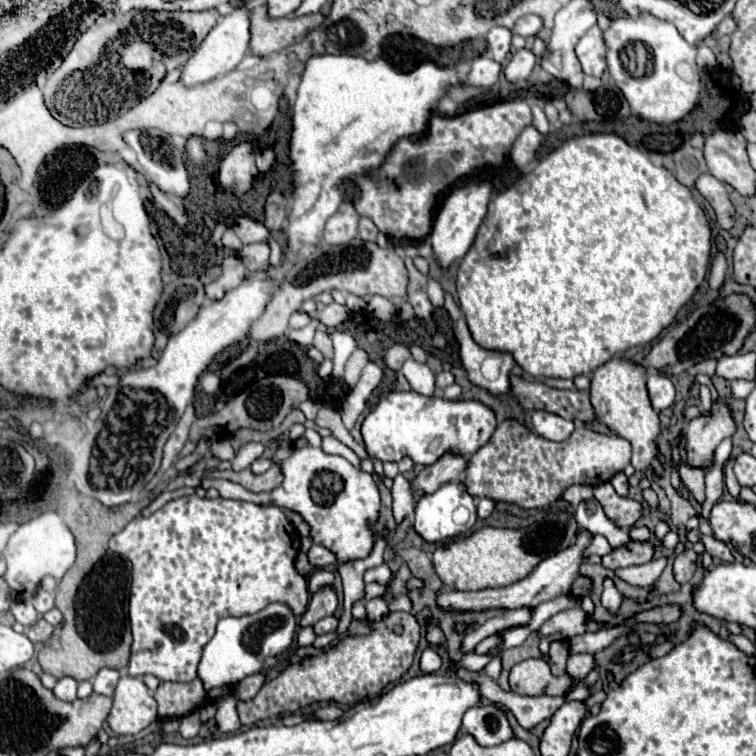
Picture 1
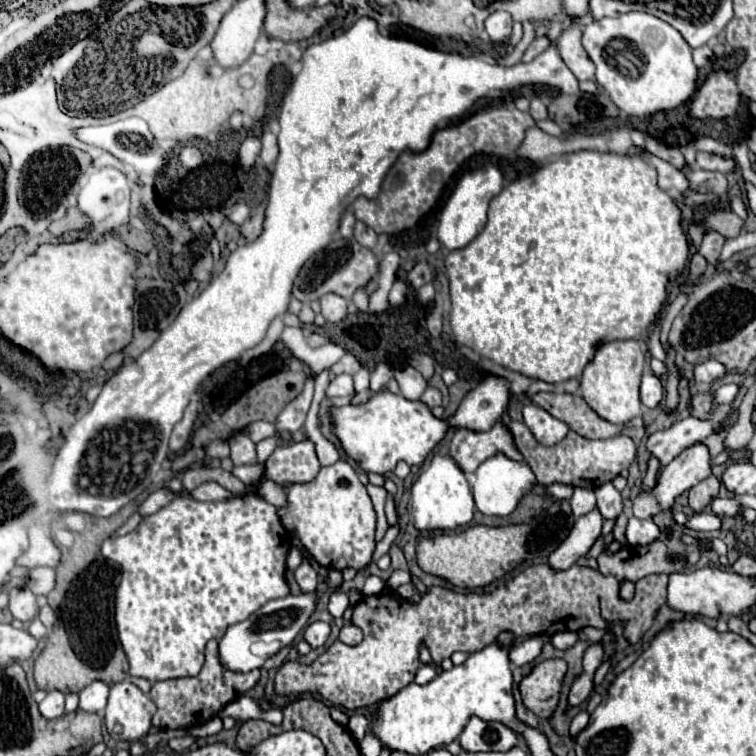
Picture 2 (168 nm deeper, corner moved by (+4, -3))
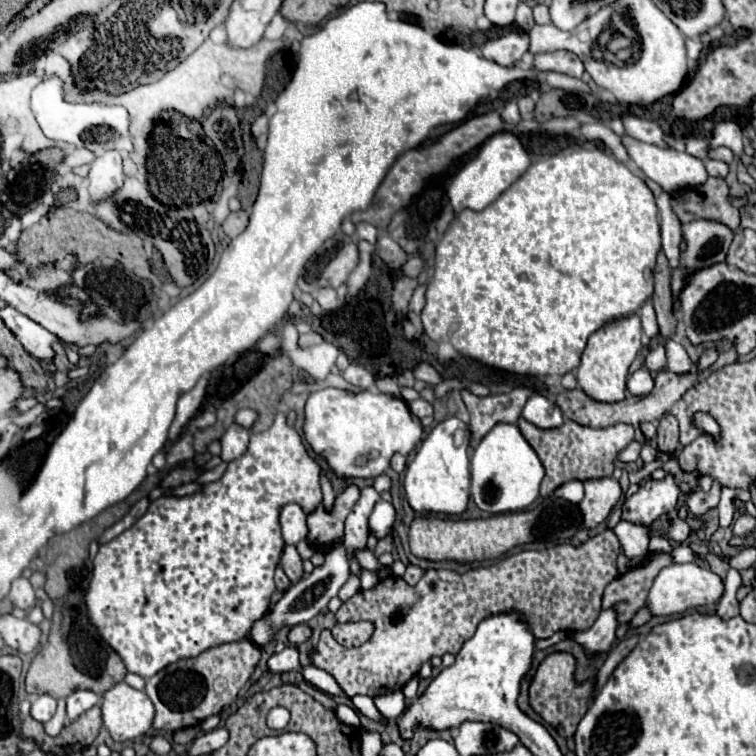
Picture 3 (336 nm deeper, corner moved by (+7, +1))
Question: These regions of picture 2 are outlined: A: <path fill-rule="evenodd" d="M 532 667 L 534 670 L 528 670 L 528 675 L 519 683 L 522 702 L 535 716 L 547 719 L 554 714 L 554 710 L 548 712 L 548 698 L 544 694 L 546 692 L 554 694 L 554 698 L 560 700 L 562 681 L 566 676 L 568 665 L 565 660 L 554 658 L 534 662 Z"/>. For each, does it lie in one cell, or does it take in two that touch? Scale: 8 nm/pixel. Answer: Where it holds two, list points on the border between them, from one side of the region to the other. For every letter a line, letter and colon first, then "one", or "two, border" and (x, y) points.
A: one

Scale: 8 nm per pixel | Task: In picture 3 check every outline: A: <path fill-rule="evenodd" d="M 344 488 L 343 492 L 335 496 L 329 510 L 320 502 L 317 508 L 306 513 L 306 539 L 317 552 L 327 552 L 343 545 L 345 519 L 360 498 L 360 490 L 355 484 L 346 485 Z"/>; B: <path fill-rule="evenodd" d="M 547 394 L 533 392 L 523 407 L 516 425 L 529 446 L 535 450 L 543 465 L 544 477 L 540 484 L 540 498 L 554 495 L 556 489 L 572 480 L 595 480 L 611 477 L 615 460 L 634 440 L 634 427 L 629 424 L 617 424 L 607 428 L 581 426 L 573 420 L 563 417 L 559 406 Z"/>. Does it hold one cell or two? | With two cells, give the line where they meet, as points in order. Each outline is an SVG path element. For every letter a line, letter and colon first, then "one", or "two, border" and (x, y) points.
A: one
B: two, border (521, 417), (543, 429), (558, 427), (565, 418)

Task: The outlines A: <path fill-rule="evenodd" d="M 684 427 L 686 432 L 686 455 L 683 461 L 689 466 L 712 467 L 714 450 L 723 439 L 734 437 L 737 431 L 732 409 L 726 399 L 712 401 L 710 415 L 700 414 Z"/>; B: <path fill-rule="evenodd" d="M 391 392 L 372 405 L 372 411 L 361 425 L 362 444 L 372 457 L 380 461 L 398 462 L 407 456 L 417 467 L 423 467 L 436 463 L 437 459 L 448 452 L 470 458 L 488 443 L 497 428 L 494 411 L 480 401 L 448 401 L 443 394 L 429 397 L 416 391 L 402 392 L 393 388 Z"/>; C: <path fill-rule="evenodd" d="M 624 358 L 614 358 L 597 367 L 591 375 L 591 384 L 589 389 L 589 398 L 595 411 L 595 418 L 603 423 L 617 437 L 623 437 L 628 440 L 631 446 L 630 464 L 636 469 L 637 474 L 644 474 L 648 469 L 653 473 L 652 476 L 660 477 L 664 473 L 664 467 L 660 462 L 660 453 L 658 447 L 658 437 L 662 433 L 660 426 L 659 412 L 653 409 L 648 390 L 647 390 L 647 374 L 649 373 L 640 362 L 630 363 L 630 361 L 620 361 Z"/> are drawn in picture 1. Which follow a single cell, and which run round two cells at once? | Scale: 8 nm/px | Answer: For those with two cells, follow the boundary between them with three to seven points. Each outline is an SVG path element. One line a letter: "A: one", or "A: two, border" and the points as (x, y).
A: one
B: one
C: one

